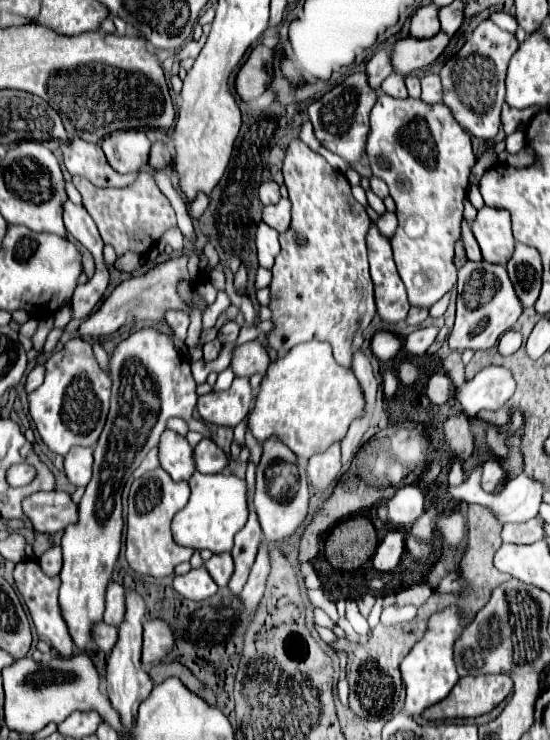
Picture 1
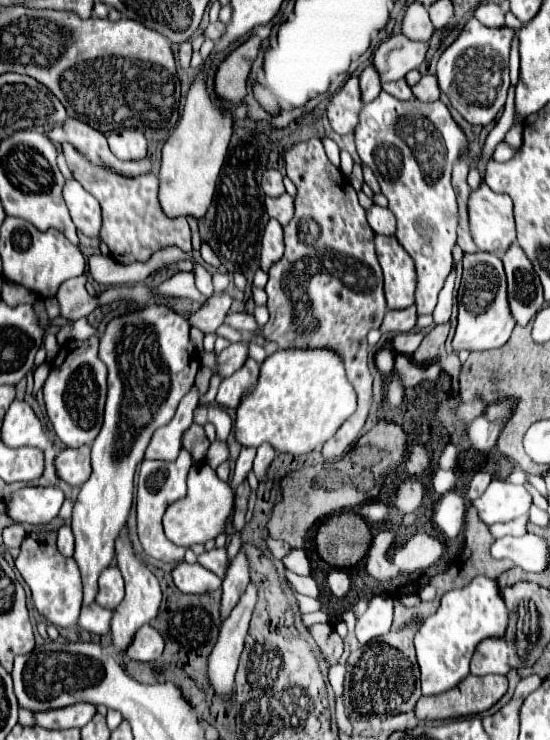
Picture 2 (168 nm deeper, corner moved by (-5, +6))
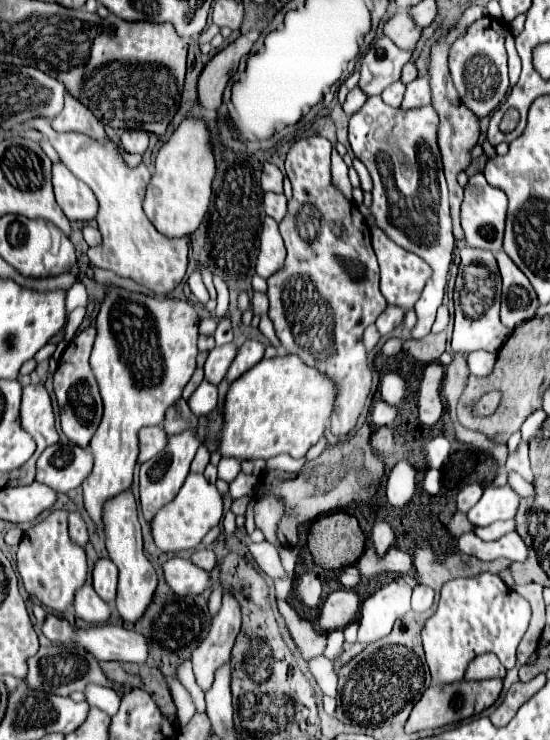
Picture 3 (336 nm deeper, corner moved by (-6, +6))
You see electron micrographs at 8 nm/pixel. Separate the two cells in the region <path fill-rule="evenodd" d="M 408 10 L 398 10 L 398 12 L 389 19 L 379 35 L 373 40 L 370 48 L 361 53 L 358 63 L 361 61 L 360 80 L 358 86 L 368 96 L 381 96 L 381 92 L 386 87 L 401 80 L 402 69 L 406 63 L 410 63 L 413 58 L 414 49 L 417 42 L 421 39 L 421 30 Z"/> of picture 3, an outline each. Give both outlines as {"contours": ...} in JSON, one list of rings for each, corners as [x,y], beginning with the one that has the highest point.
{"contours":[[[[398,10],[398,12],[389,19],[382,29],[381,35],[384,35],[395,42],[395,45],[408,51],[414,51],[417,42],[421,39],[421,30],[408,10]]],[[[381,34],[377,35],[370,48],[363,51],[358,59],[358,63],[361,61],[361,67],[358,66],[360,72],[358,86],[368,96],[381,96],[381,92],[386,87],[389,87],[395,81],[401,80],[402,69],[406,63],[410,63],[413,53],[414,51],[401,49],[400,46],[395,45],[395,42],[388,37]]]]}

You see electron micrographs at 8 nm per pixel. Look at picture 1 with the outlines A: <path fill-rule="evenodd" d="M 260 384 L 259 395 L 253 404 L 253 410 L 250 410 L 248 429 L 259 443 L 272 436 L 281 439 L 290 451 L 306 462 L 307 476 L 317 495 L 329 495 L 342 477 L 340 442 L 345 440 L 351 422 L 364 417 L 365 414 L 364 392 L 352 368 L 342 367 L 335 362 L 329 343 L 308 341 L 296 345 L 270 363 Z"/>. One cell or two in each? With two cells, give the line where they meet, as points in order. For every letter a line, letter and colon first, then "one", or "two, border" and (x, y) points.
A: two, border (339, 442), (336, 441), (321, 452), (314, 454), (306, 462)

